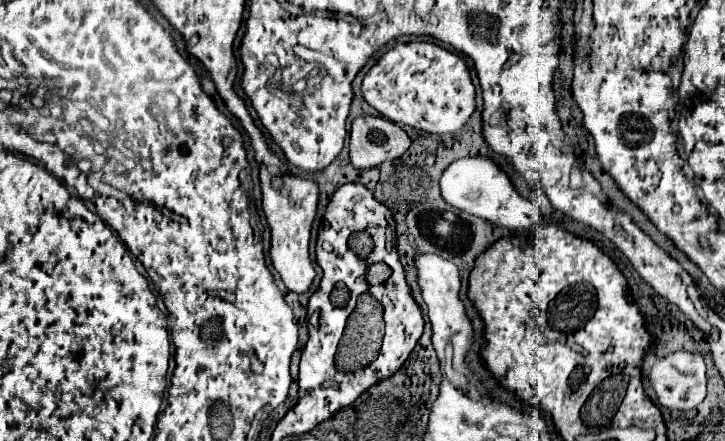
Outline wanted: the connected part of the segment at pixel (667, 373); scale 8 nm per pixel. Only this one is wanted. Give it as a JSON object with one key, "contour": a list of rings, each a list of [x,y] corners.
{"contour":[[[670,352],[664,358],[656,358],[648,372],[648,380],[656,392],[660,406],[670,410],[690,410],[698,406],[706,396],[706,364],[700,354]]]}

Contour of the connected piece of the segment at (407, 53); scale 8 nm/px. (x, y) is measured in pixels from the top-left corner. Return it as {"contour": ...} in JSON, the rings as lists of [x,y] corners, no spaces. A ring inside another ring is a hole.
{"contour":[[[432,42],[394,44],[366,72],[360,90],[364,102],[390,122],[430,134],[456,132],[474,112],[474,84],[464,60]]]}

